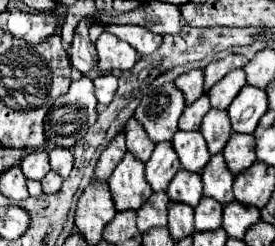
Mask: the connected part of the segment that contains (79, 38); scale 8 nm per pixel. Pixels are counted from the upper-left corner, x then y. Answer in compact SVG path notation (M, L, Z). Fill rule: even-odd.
M82 17L76 31L74 31L74 39L70 45L70 63L72 69L80 71L80 73L88 73L90 69L96 67L98 57L96 57L96 47L88 37L88 29L94 23L94 17Z

